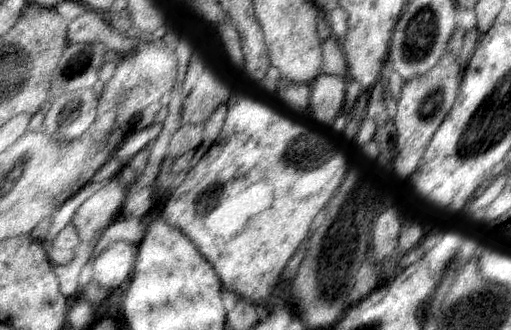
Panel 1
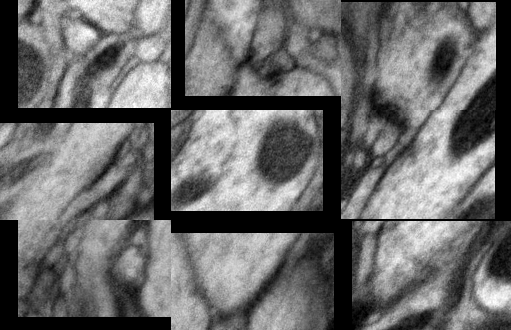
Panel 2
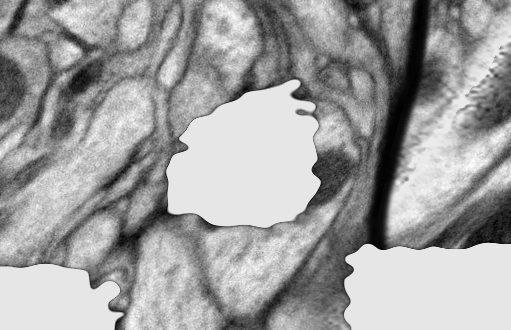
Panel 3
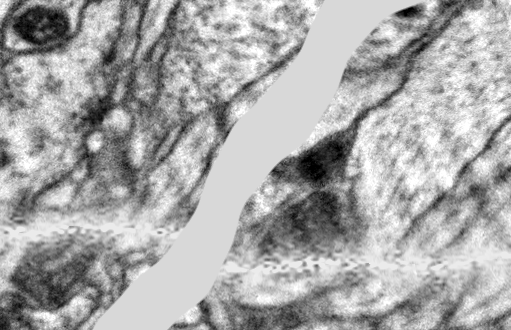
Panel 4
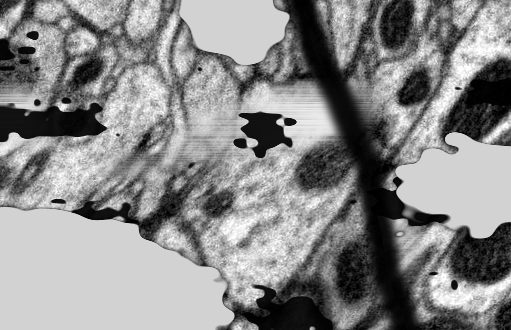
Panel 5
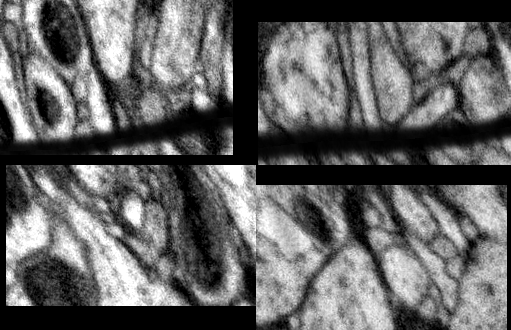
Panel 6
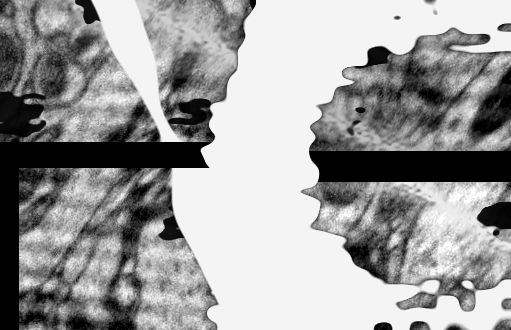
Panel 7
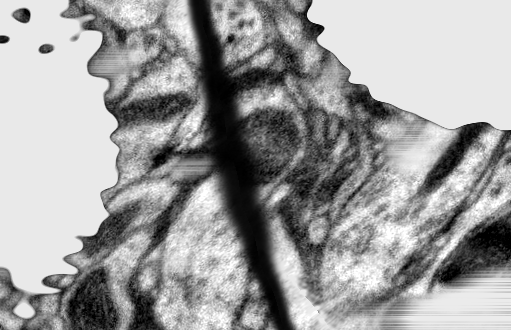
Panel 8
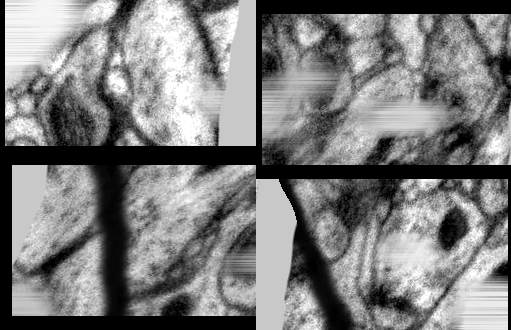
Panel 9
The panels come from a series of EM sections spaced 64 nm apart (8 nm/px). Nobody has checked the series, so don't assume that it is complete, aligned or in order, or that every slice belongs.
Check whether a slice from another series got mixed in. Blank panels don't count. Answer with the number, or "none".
4

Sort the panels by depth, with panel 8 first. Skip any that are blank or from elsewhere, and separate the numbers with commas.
8, 9, 7, 2, 3, 5, 1, 6

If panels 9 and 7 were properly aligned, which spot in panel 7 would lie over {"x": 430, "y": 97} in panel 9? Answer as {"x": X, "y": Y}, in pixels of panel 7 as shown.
{"x": 187, "y": 71}

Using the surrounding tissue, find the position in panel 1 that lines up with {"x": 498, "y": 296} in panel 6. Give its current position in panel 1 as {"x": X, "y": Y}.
{"x": 14, "y": 283}

